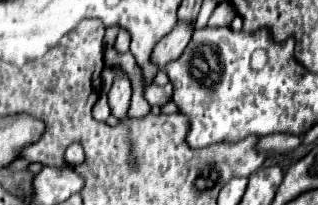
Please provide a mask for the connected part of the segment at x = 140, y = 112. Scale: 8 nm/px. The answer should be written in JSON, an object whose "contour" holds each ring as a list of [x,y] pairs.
{"contour":[[[143,82],[133,84],[133,98],[131,98],[131,108],[129,108],[129,116],[131,118],[145,118],[147,112],[151,110],[151,106],[143,100]]]}

